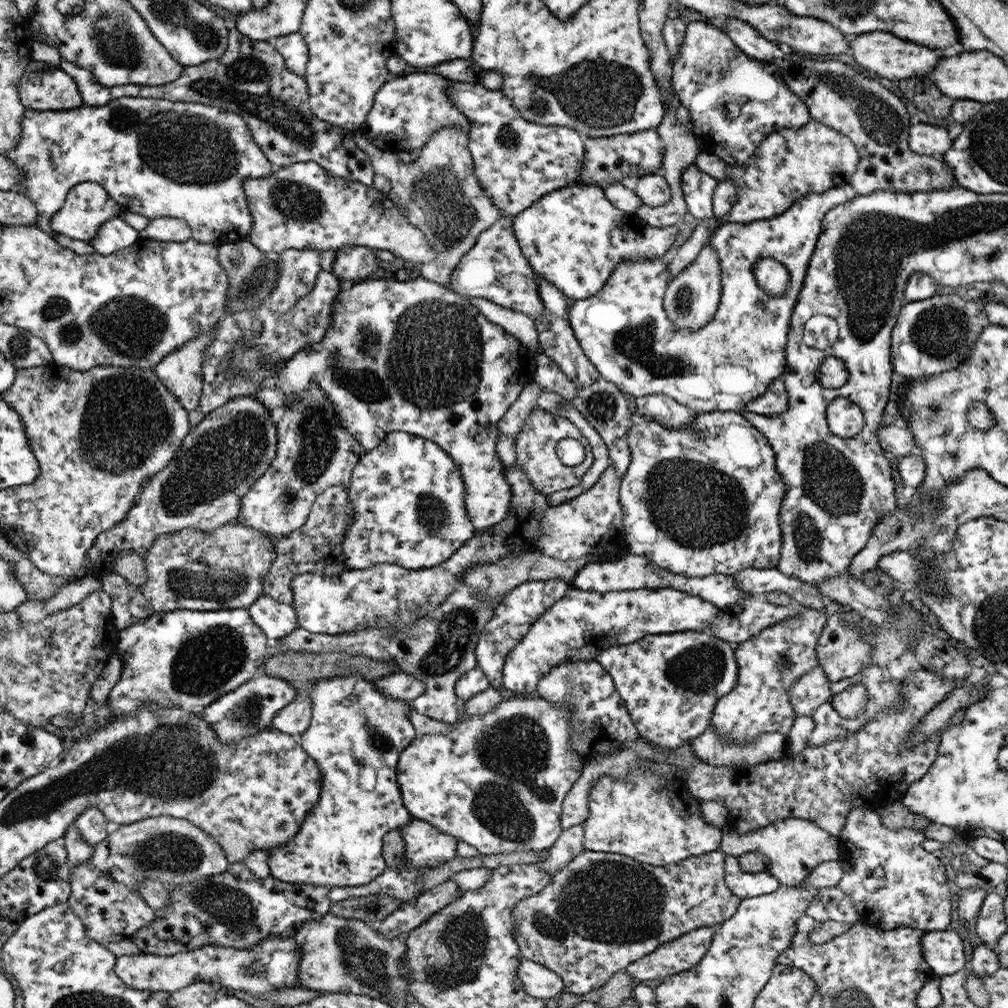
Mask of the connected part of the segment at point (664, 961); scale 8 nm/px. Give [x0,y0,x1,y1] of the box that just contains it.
[624,925,718,983]

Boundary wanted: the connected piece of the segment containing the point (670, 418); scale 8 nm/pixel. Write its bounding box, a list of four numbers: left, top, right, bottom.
[635,394,695,428]

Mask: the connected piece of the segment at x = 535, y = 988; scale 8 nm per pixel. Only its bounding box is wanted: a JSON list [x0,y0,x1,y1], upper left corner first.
[517,959,564,1001]

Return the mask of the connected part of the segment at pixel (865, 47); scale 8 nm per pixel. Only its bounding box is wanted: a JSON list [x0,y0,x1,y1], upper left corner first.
[849,32,944,81]

